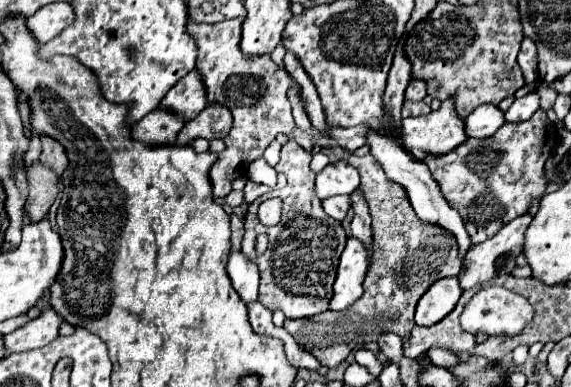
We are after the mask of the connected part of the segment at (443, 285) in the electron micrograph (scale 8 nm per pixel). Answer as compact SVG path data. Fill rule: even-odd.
M457 277L439 279L439 283L433 283L427 289L427 293L419 299L415 311L415 323L423 327L431 327L433 323L439 323L455 309L459 297L461 297L461 287Z

